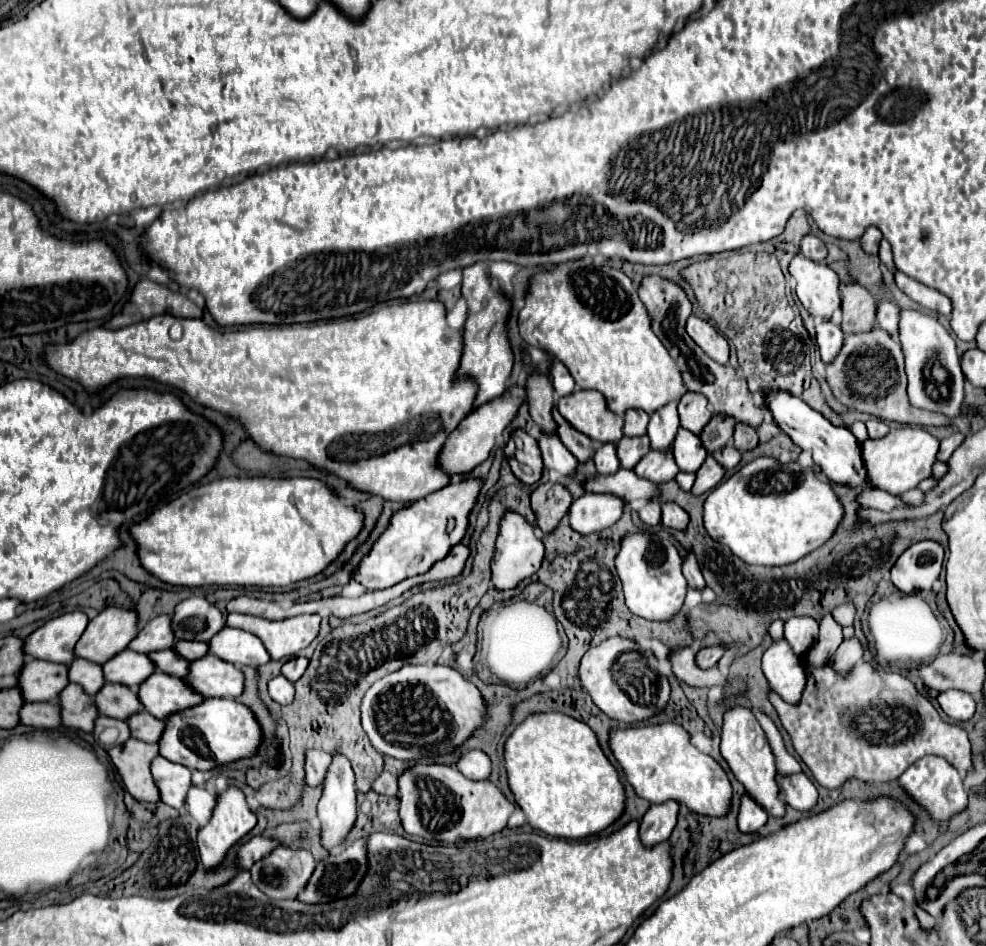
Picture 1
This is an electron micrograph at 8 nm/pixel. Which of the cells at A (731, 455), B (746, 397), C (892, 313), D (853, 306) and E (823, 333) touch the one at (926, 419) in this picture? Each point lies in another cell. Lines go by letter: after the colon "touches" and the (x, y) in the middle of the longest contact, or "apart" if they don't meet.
A: apart
B: apart
C: touches (887, 331)
D: touches (860, 332)
E: touches (837, 353)

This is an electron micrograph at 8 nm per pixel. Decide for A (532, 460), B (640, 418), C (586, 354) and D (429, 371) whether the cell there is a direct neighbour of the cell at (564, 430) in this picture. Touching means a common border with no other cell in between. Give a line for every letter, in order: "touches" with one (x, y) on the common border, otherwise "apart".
A: apart
B: apart
C: apart
D: apart

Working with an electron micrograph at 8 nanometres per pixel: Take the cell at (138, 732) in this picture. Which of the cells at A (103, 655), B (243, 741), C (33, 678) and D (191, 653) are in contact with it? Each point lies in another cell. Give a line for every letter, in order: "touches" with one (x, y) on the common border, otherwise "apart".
A: apart
B: touches (162, 731)
C: apart
D: apart

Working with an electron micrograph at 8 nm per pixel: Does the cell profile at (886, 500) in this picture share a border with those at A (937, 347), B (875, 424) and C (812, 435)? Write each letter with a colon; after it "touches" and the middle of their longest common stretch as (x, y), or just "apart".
A: apart
B: apart
C: touches (863, 487)

